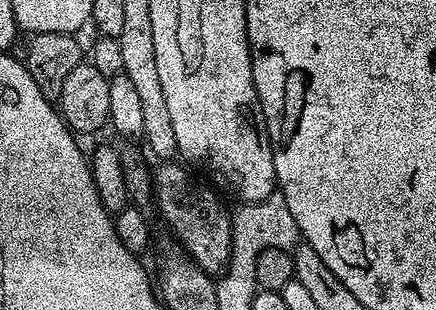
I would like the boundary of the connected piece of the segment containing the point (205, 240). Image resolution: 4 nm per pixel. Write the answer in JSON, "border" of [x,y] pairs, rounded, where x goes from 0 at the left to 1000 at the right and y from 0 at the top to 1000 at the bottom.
{"border":[[[378,519],[369,542],[346,565],[349,639],[360,648],[360,681],[369,706],[390,732],[394,768],[440,826],[470,874],[505,881],[525,848],[530,816],[528,684],[470,603],[459,603],[406,519]]]}

